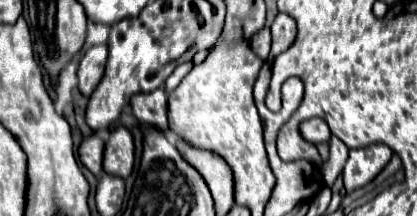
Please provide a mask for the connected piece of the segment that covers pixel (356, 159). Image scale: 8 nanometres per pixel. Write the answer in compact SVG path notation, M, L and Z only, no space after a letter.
M373 144L367 148L349 150L349 158L343 168L343 182L347 194L371 182L385 168L391 154L393 154L391 148L385 144Z

